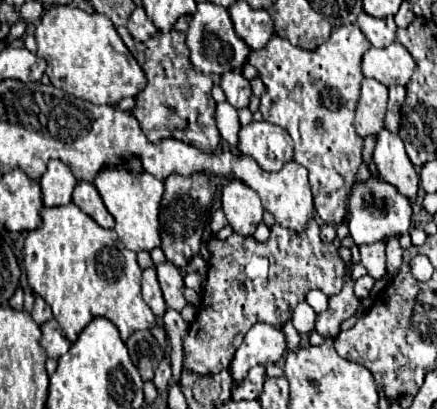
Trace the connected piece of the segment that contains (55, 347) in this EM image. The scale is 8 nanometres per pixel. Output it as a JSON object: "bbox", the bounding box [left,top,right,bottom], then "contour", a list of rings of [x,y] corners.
{"bbox":[41,319,69,359],"contour":[[[49,319],[41,325],[41,333],[43,333],[43,339],[41,339],[41,345],[45,347],[47,355],[53,357],[53,359],[59,359],[61,355],[65,355],[69,351],[69,341],[65,339],[59,323],[55,319]]]}

